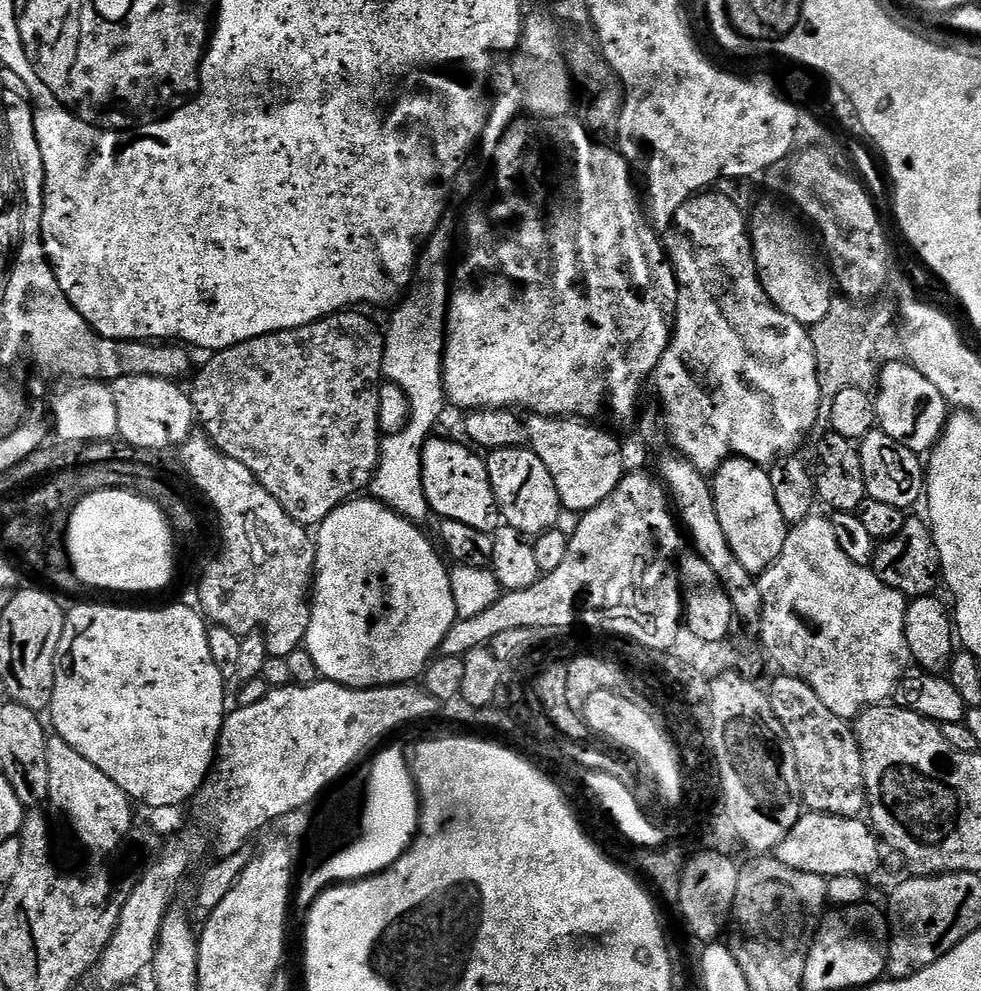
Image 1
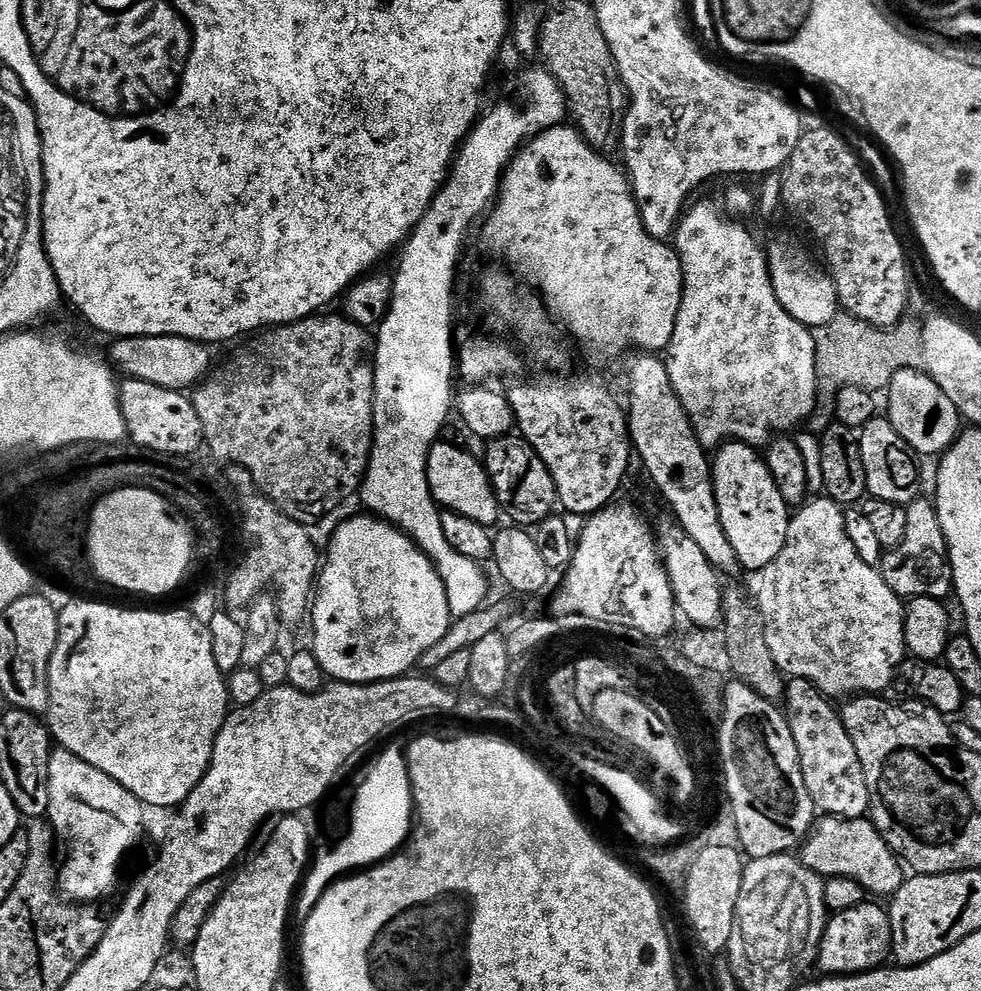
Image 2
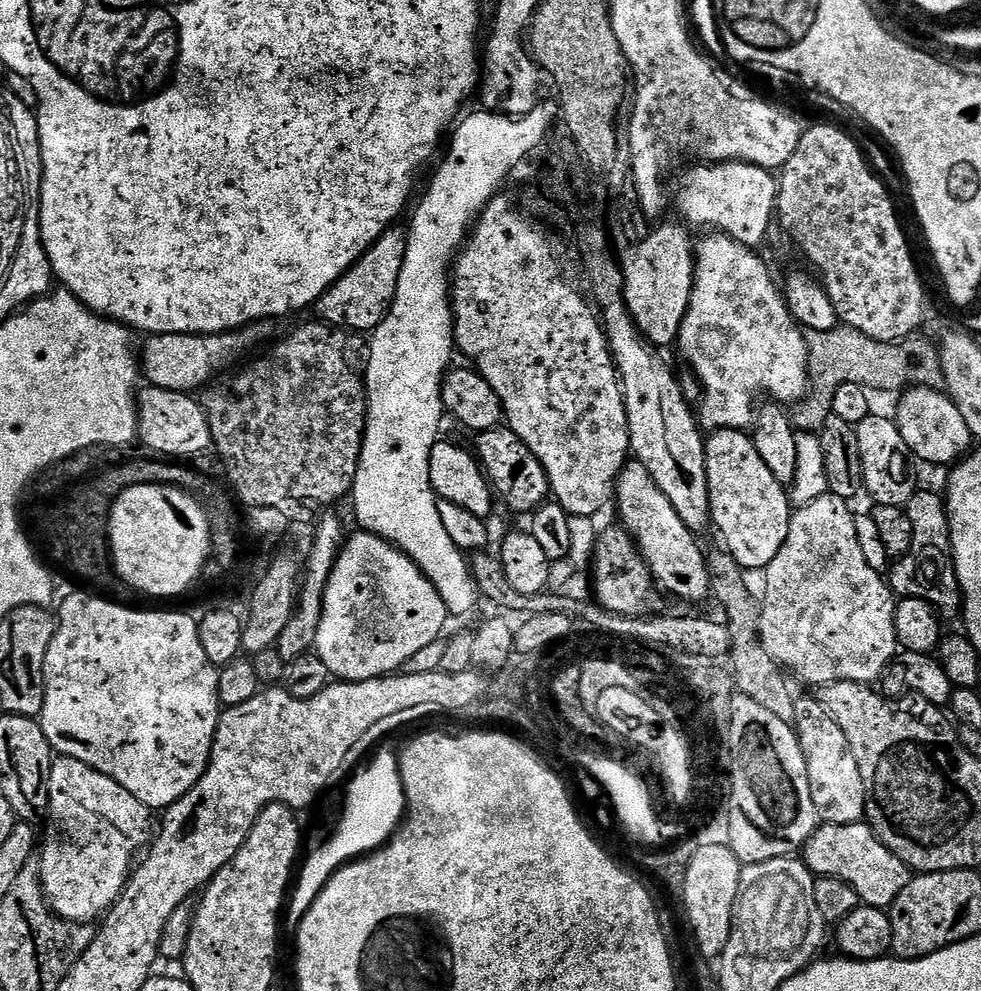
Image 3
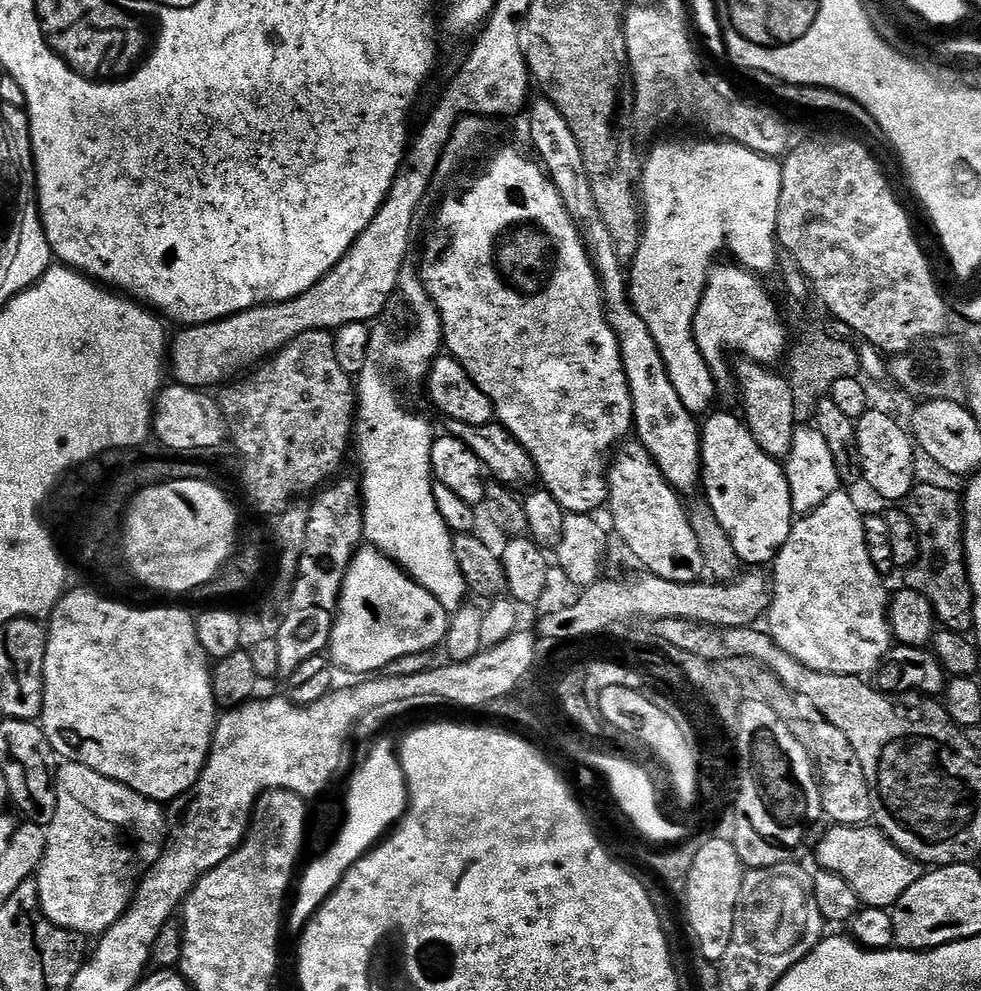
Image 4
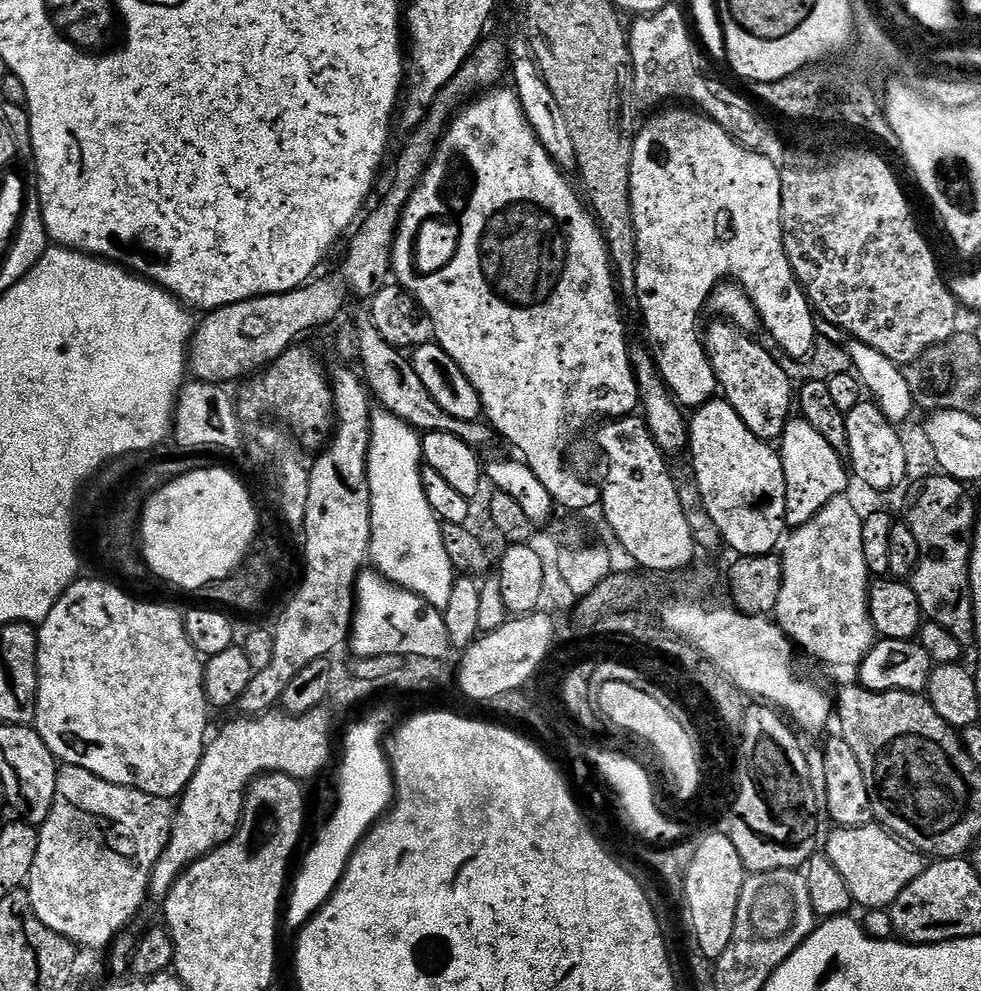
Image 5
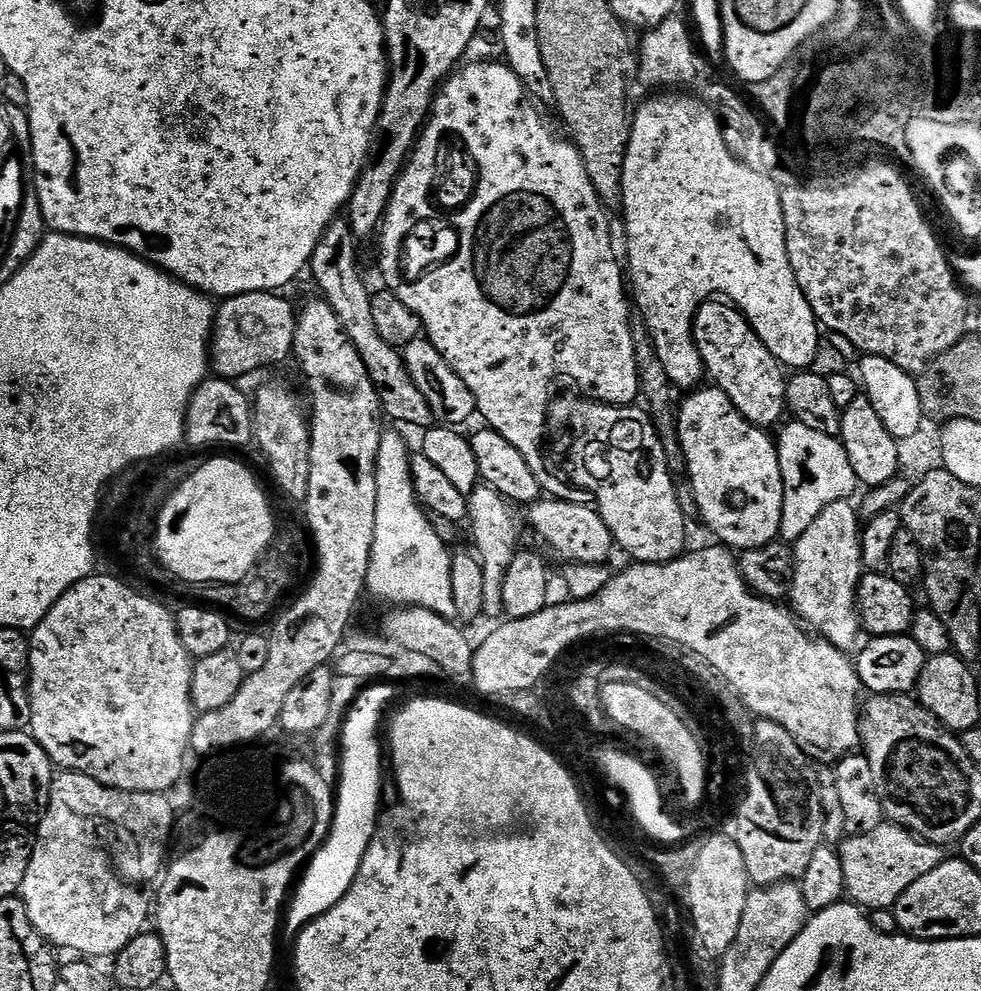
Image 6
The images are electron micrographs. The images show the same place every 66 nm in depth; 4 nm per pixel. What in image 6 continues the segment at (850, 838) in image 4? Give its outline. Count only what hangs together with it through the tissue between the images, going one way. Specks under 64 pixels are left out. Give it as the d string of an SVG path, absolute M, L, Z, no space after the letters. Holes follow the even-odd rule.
M891 822L877 823L876 827L859 834L861 836L852 836L844 845L839 845L838 851L842 858L842 871L846 873L847 899L865 910L895 909L898 898L902 898L902 894L906 894L906 890L910 890L910 886L914 886L922 874L930 874L930 870L934 870L946 859L945 849L941 845L921 840L919 836Z

